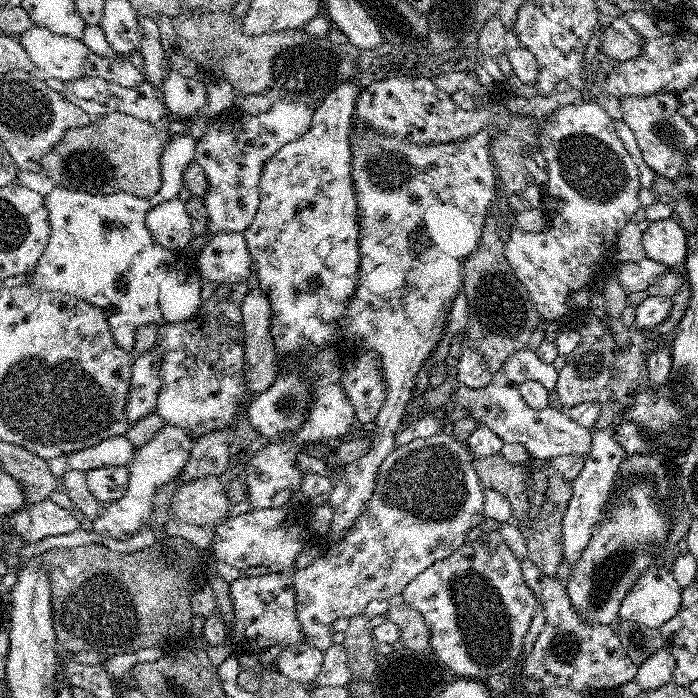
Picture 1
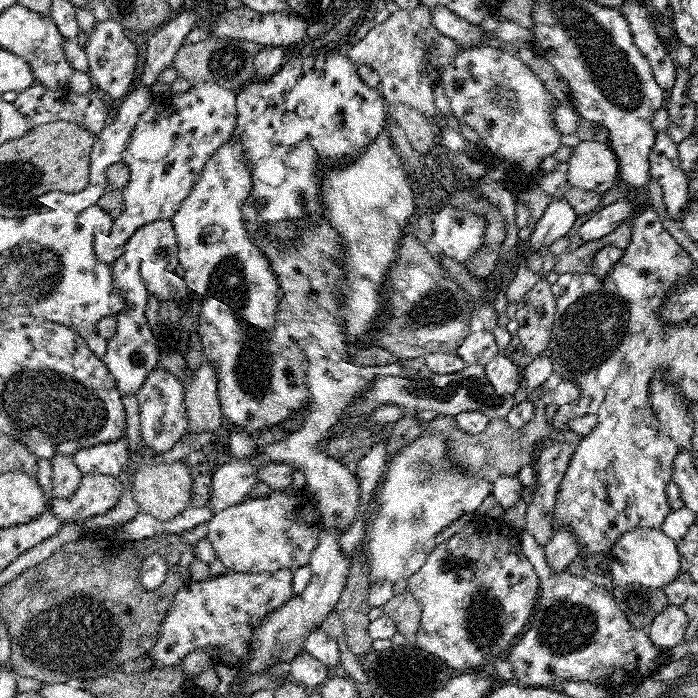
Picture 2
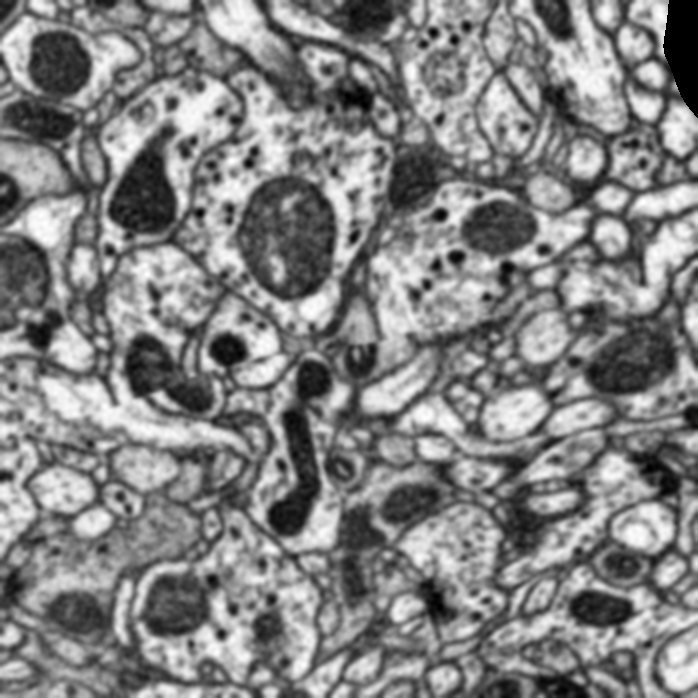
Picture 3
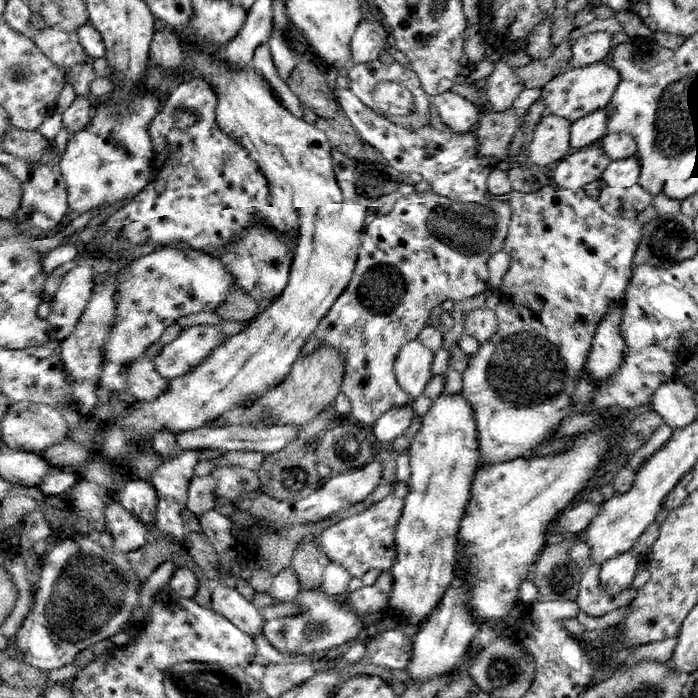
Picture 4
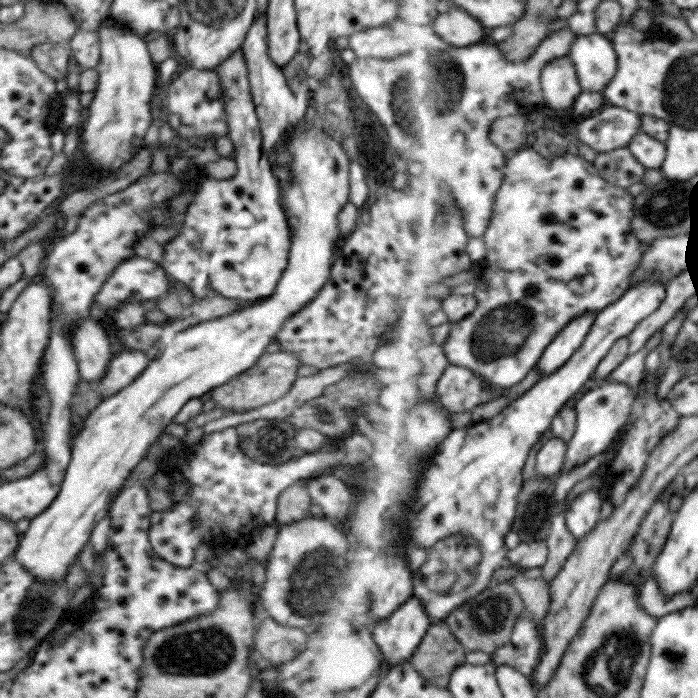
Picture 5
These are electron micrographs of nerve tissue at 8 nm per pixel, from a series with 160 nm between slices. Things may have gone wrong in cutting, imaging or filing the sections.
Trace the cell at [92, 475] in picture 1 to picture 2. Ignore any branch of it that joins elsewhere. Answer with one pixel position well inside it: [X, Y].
[95, 497]

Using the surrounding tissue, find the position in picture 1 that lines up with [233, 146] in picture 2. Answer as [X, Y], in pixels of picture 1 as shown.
[306, 160]

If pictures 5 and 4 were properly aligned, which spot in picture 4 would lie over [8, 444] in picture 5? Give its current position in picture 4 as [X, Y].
[27, 424]

